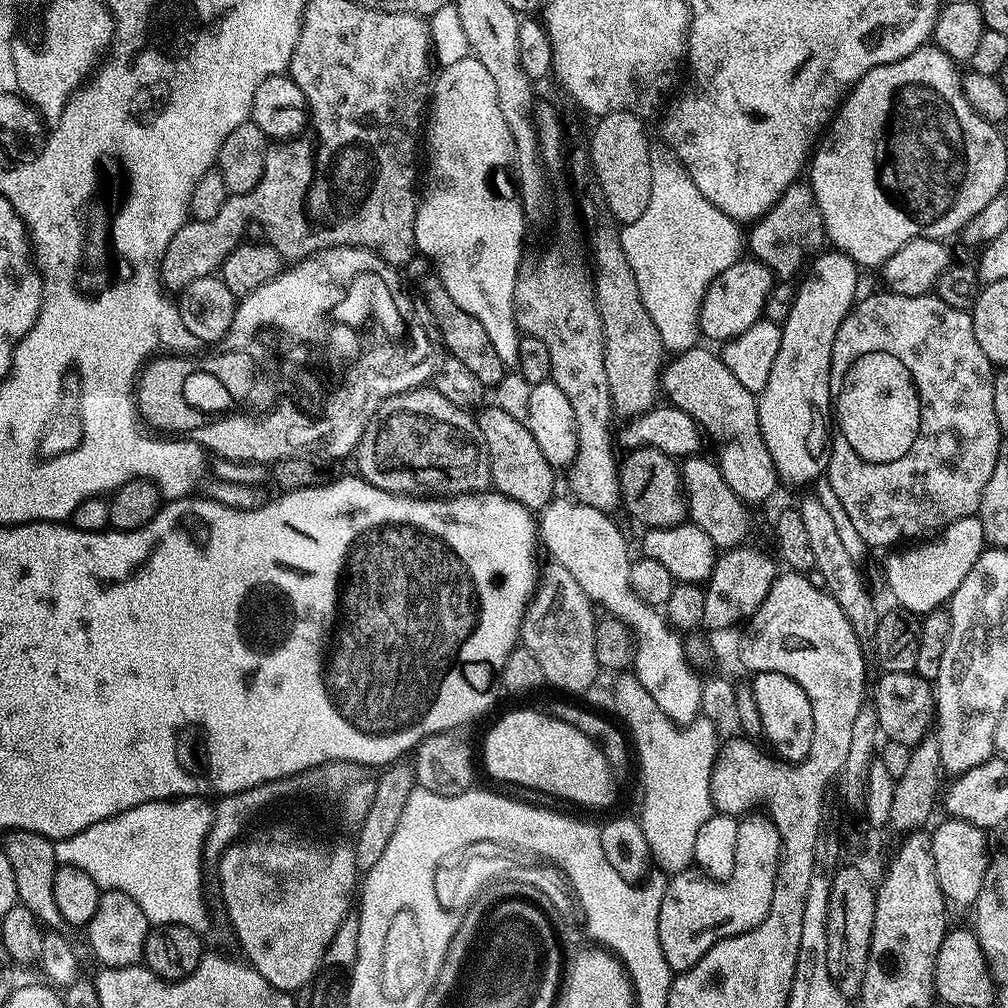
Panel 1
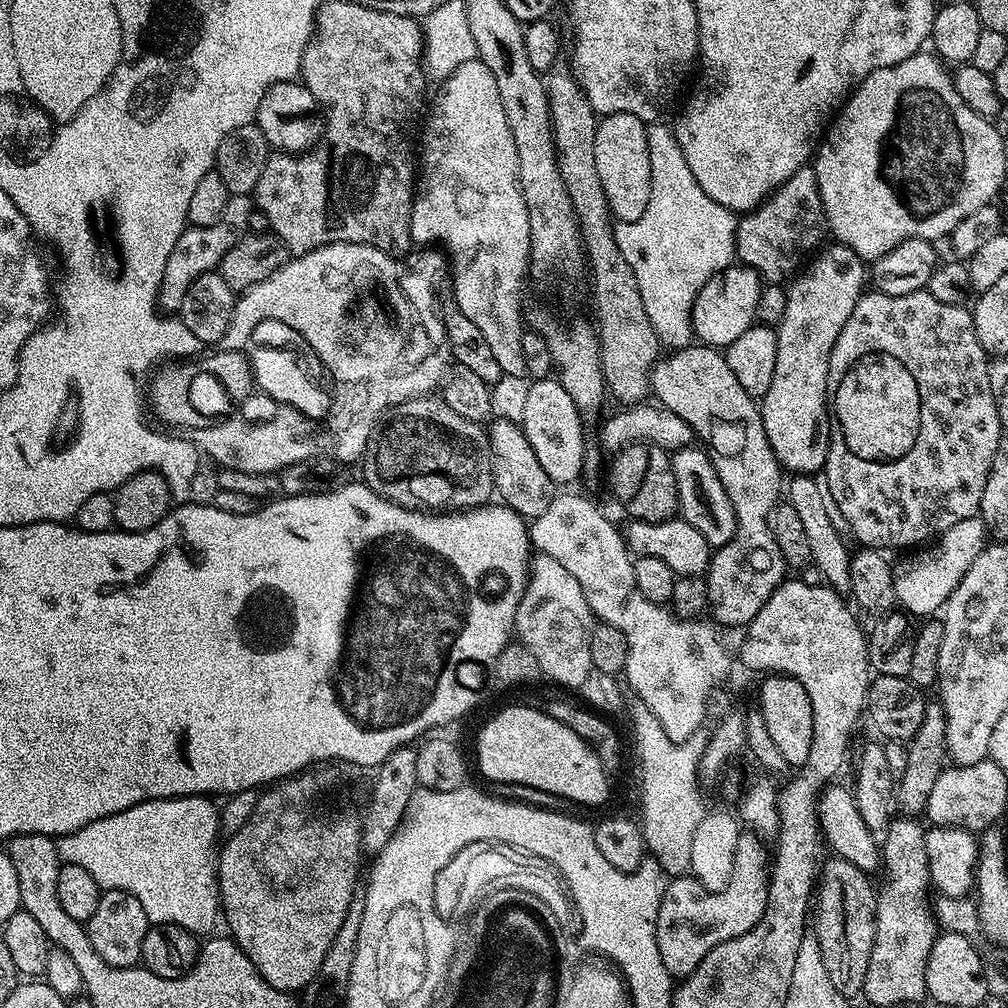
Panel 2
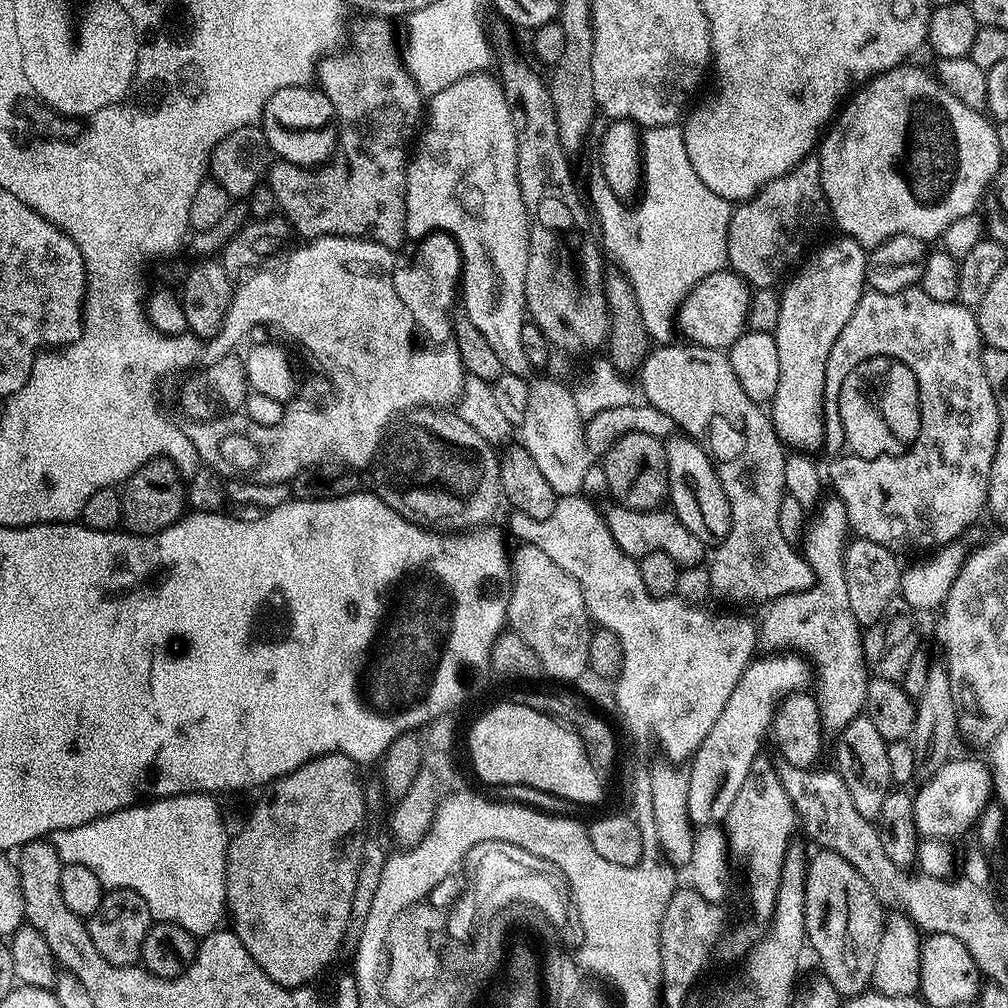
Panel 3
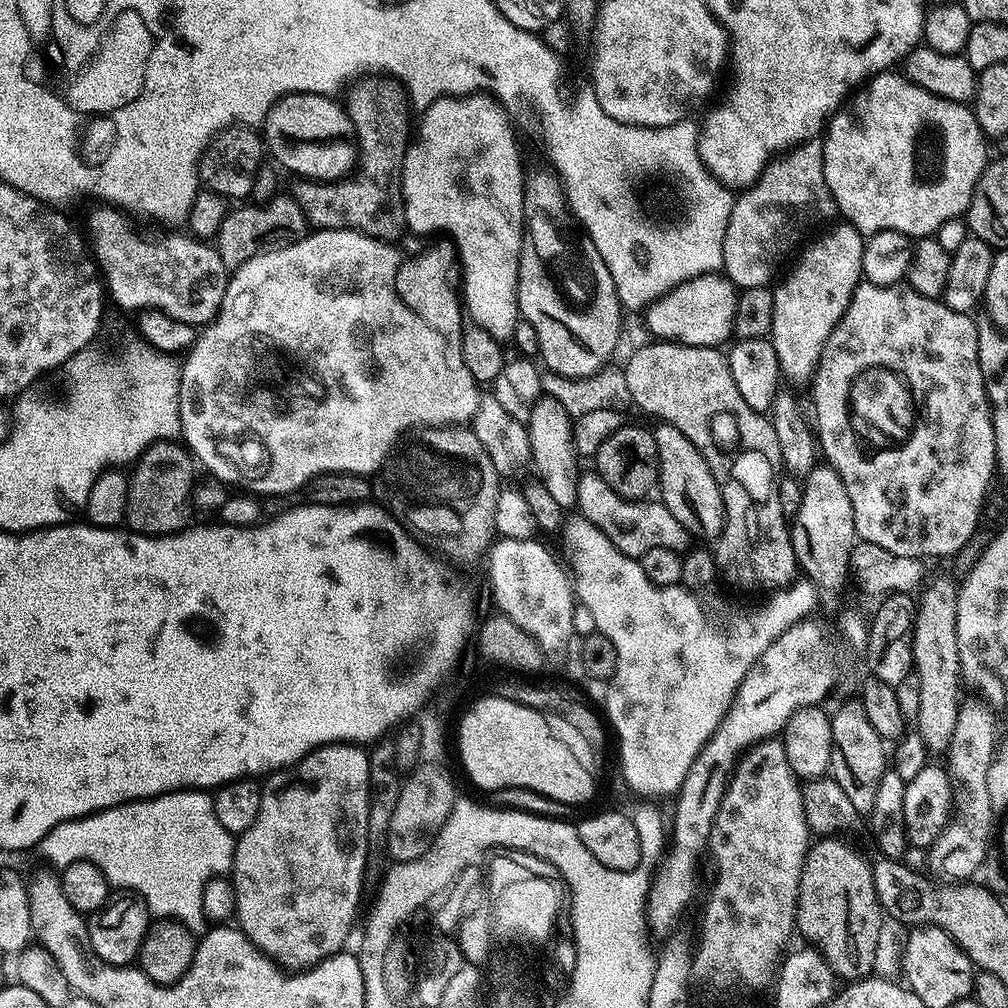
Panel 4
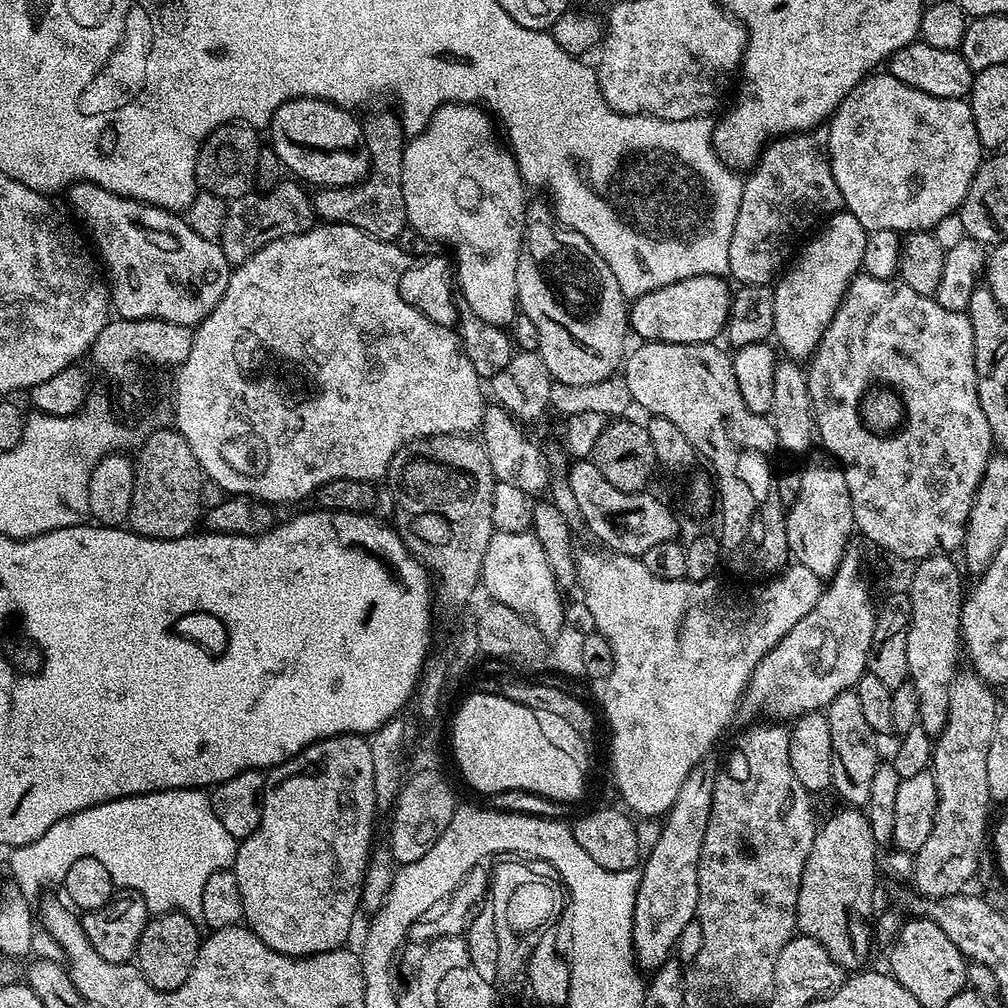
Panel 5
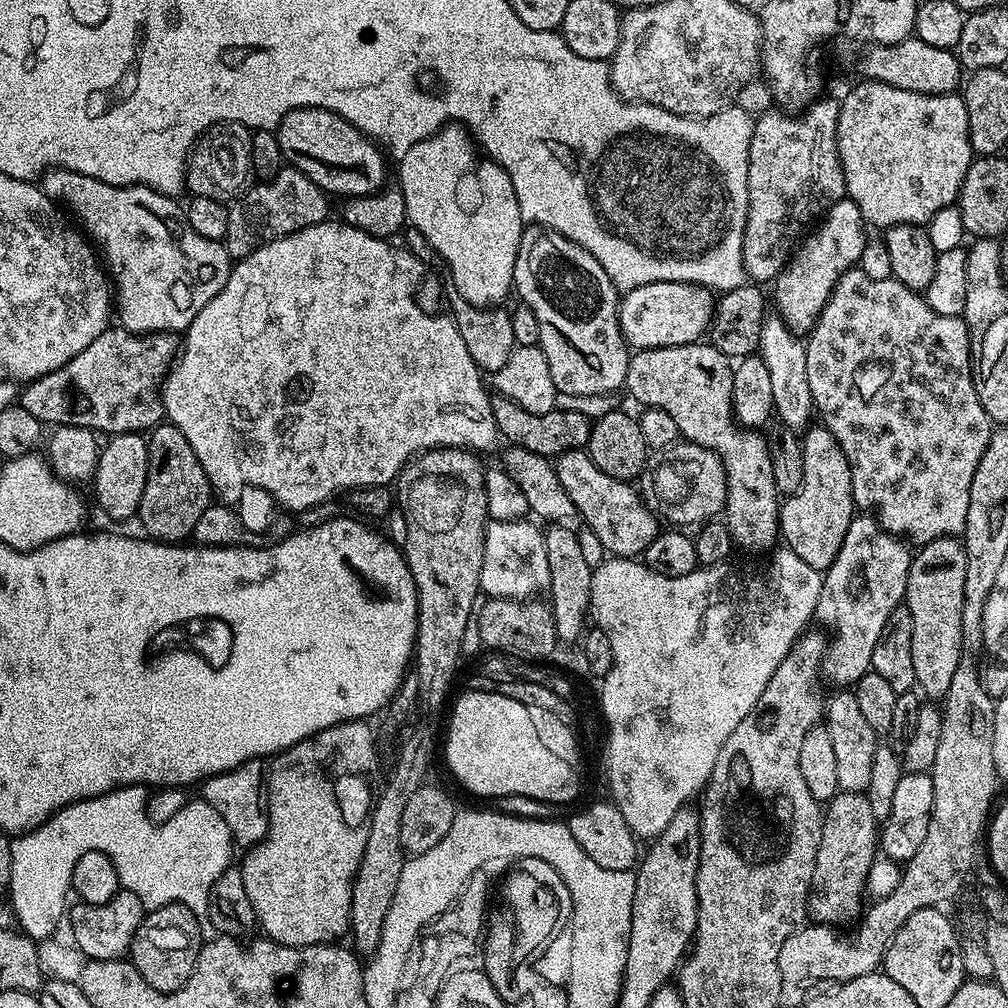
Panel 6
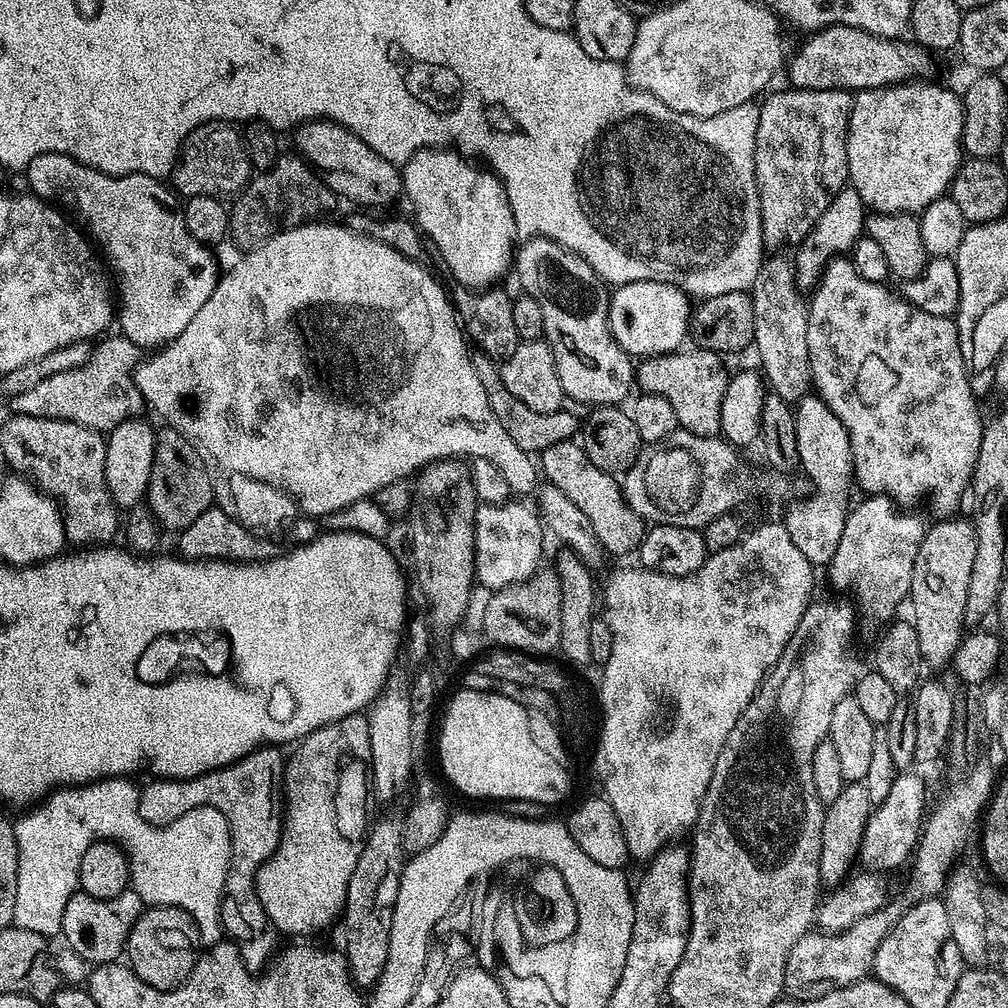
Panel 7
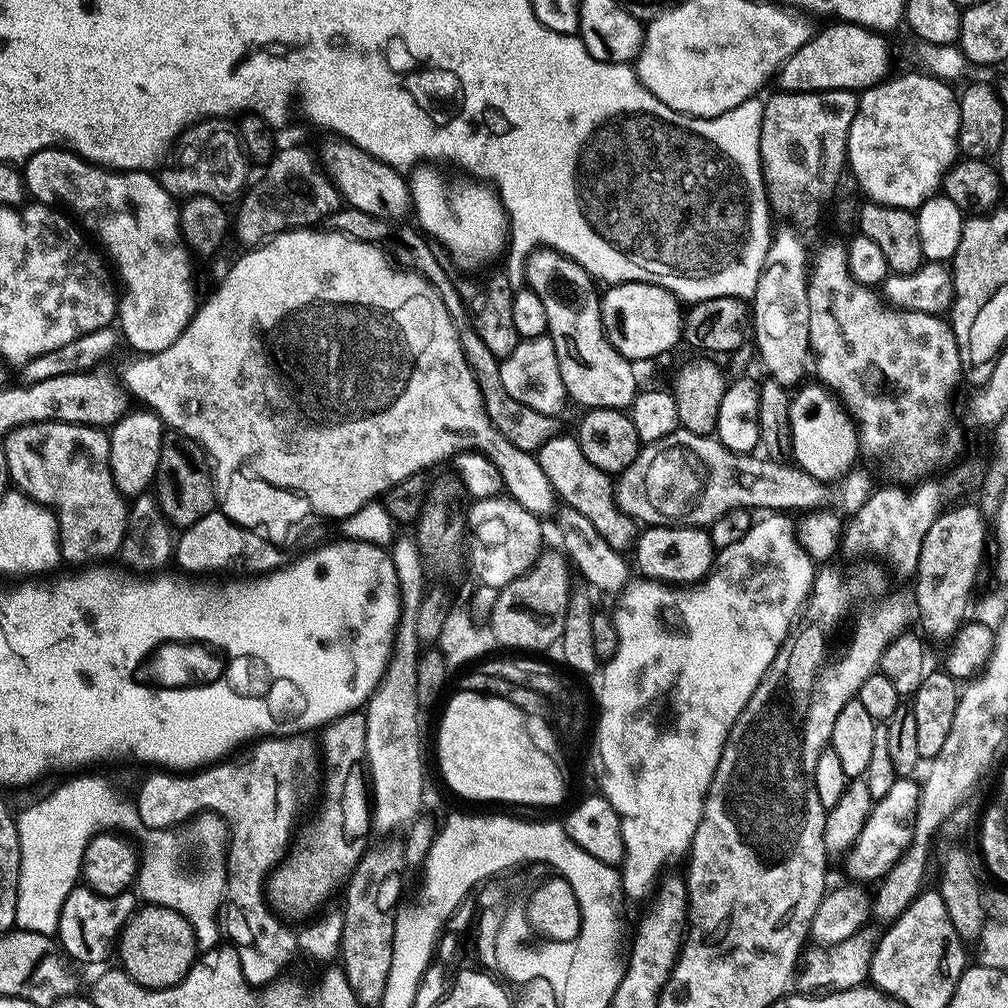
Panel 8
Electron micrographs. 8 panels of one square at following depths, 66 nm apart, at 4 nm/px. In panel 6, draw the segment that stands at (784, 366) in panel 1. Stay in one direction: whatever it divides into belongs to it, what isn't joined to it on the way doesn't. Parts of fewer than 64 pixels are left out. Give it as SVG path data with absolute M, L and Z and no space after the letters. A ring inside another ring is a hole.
M845 196L828 208L817 226L801 241L795 249L785 268L780 272L774 281L776 294L775 311L786 322L786 326L797 334L807 334L816 325L816 320L822 314L824 304L827 302L838 278L844 272L855 267L861 258L862 250L865 249L865 242L868 239L868 226L862 218L862 212L858 209L852 199Z

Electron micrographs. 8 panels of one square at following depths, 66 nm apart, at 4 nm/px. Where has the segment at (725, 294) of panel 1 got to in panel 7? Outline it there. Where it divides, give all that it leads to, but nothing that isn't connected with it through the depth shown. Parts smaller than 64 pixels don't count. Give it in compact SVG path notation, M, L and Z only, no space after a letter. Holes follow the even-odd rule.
M643 280L611 289L608 298L608 325L610 334L633 358L659 356L675 352L690 336L690 321L694 311L690 297L678 286L666 282Z

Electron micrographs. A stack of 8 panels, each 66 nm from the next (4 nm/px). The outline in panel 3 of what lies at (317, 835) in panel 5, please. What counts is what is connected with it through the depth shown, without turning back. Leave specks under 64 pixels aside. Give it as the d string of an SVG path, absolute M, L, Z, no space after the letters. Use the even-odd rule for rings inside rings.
M328 752L325 756L315 756L298 770L278 777L259 793L260 801L252 808L248 821L240 828L240 833L233 835L228 841L228 857L226 858L226 905L227 915L232 916L231 931L250 950L250 958L262 966L262 970L274 982L283 988L302 988L313 983L315 976L320 976L328 968L328 963L340 952L340 943L345 942L350 922L351 903L353 901L354 886L357 885L359 858L362 857L362 846L366 835L364 818L366 811L364 805L365 785L360 782L361 769L355 760L341 752Z

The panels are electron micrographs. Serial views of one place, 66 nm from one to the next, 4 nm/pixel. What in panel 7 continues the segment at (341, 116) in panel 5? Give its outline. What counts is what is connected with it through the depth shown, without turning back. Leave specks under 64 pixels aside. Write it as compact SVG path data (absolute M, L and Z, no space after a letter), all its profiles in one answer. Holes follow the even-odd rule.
M317 118L307 121L295 129L295 151L303 156L323 176L326 186L337 197L345 196L356 206L368 210L384 208L402 196L402 172L397 165L382 158L366 142L332 120Z

